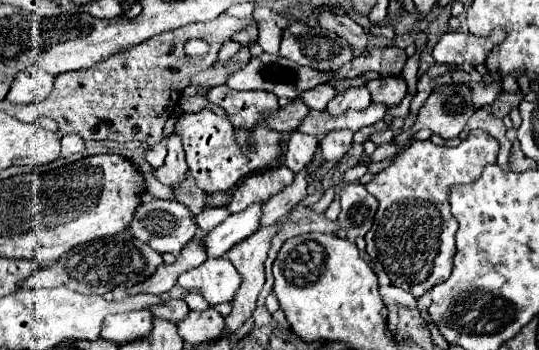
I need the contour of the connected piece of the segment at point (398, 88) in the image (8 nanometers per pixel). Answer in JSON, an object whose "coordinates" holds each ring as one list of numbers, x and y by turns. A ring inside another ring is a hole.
{"coordinates":[[393,76,369,80,365,86,367,86,367,90,369,90,373,102,387,104,389,108,399,106,399,102,401,102,401,100,405,98,405,94,407,94,405,80,399,80,399,78,393,78]]}

